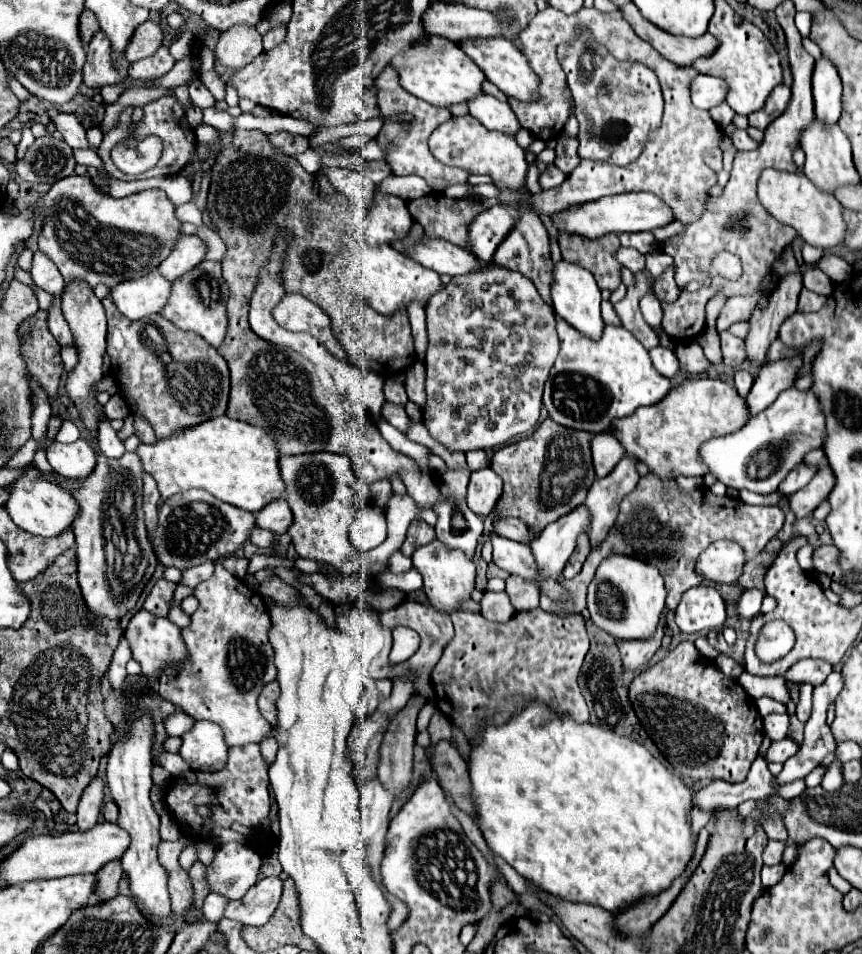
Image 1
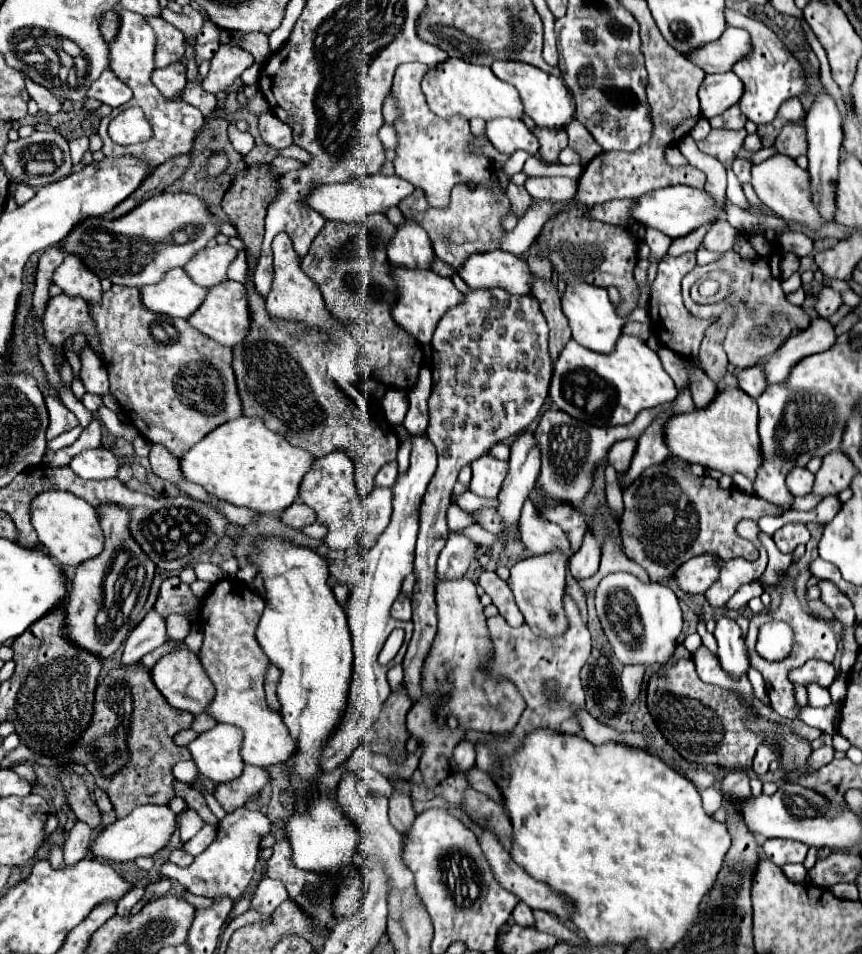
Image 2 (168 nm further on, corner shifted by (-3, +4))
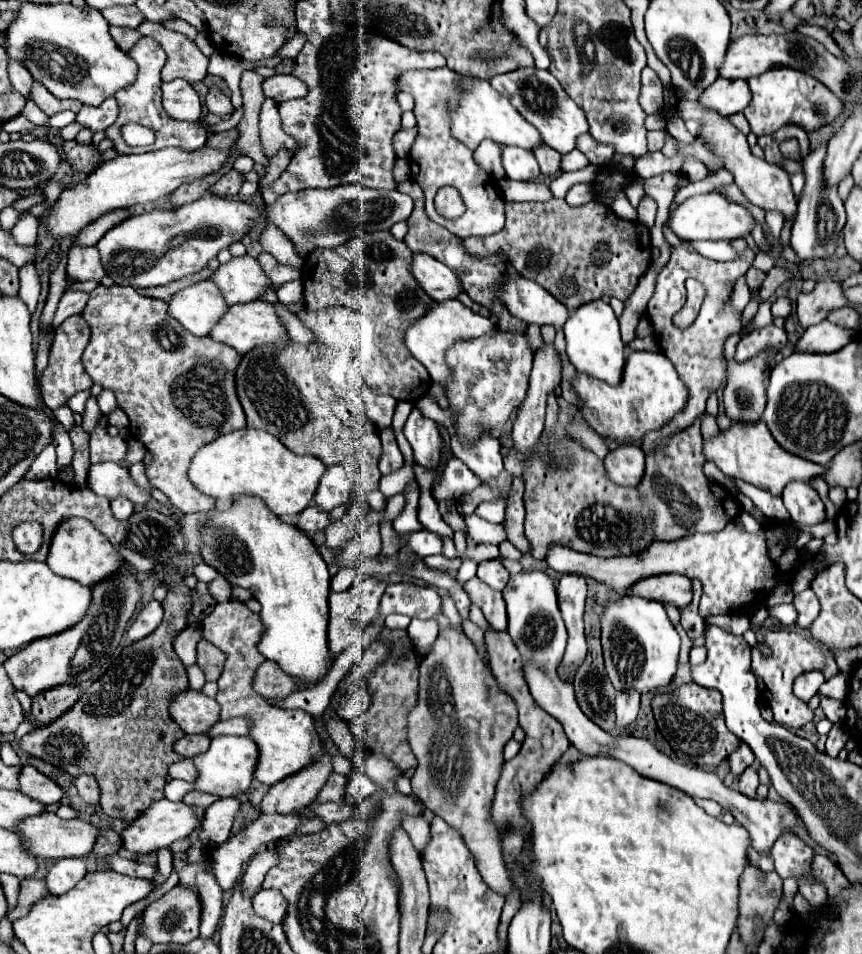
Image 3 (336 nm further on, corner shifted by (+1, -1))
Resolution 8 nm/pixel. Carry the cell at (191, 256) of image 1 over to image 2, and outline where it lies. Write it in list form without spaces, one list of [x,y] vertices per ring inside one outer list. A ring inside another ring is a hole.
[[[215,245],[215,247],[207,247],[205,251],[201,251],[201,255],[197,255],[197,259],[193,259],[193,263],[185,265],[183,269],[189,271],[189,277],[193,281],[209,289],[229,279],[227,269],[235,261],[235,257],[237,257],[235,247]]]

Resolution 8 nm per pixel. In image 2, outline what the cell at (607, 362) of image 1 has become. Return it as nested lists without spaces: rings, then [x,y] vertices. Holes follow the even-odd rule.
[[[621,335],[615,351],[611,355],[597,355],[595,351],[581,347],[579,343],[573,343],[573,339],[571,339],[557,359],[555,377],[549,387],[549,397],[561,411],[569,413],[571,417],[575,417],[579,421],[597,425],[597,427],[629,425],[639,415],[639,411],[669,403],[677,395],[679,395],[677,387],[675,387],[673,379],[665,373],[659,355],[651,347],[647,347],[645,341],[641,341],[639,337],[633,337],[633,335]]]

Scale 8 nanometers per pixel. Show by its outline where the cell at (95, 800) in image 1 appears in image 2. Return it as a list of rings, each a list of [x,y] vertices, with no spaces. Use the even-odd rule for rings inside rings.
[[[77,821],[77,825],[71,829],[71,835],[69,835],[69,839],[65,841],[65,847],[63,847],[65,867],[73,867],[75,863],[79,863],[81,859],[87,857],[89,839],[91,839],[89,827],[85,827],[85,823]]]

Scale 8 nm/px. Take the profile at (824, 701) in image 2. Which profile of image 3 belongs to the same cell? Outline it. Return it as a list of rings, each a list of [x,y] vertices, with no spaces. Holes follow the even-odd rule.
[[[821,696],[821,710],[831,722],[843,722],[845,720],[845,704],[827,696]]]

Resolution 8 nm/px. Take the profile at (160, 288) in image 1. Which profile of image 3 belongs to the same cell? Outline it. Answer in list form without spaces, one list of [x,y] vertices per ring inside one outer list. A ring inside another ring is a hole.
[[[197,280],[167,300],[167,312],[195,336],[209,336],[213,324],[227,312],[227,304],[211,280]]]

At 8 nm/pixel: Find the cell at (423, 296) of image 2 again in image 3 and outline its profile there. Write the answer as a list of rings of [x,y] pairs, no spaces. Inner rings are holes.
[[[443,300],[443,302],[433,302],[427,312],[413,320],[407,330],[405,330],[405,346],[409,352],[427,368],[433,380],[445,384],[447,382],[447,366],[445,366],[445,350],[455,342],[463,338],[477,338],[483,334],[489,334],[495,330],[495,324],[461,304],[459,300]]]

